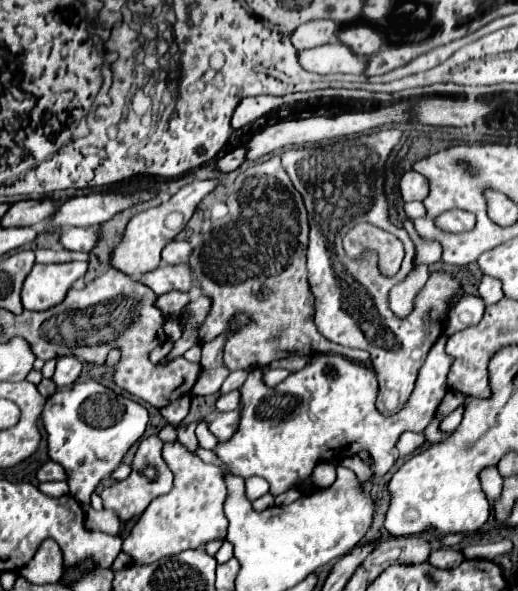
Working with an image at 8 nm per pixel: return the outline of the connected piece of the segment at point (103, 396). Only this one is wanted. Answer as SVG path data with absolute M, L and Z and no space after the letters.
M95 380L75 382L69 388L59 388L45 404L43 426L47 430L49 456L69 474L71 496L89 506L89 496L95 486L113 474L127 450L141 438L147 426L147 410Z

